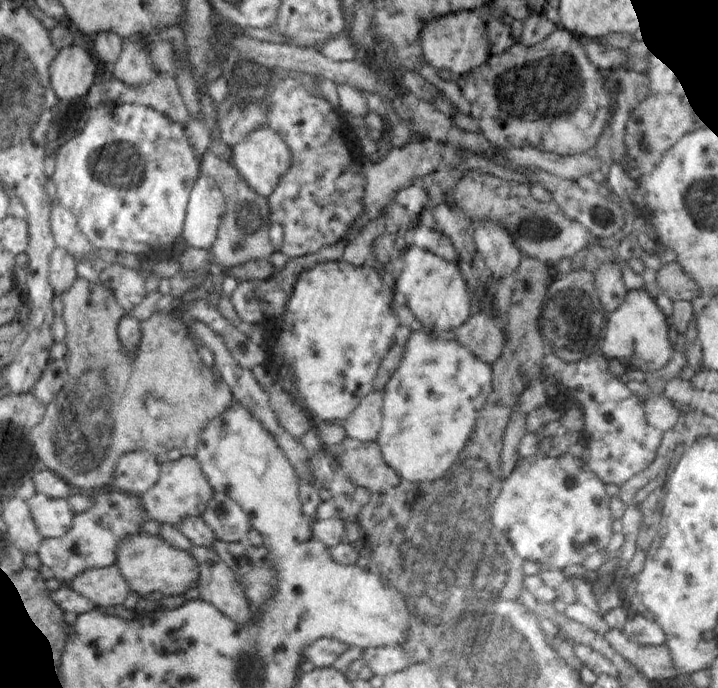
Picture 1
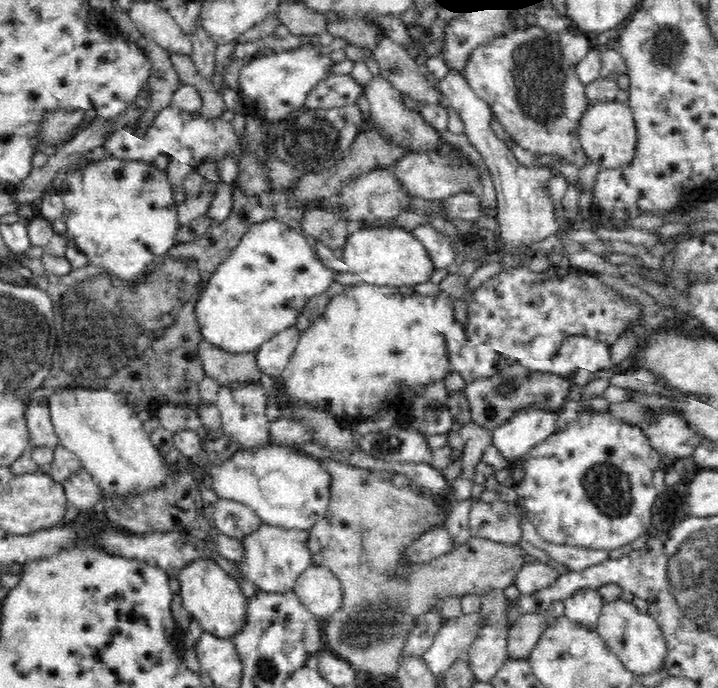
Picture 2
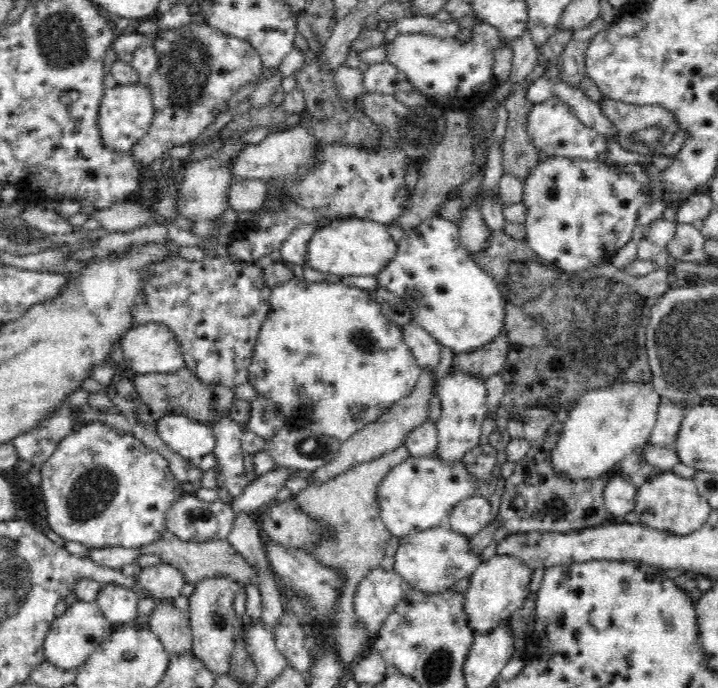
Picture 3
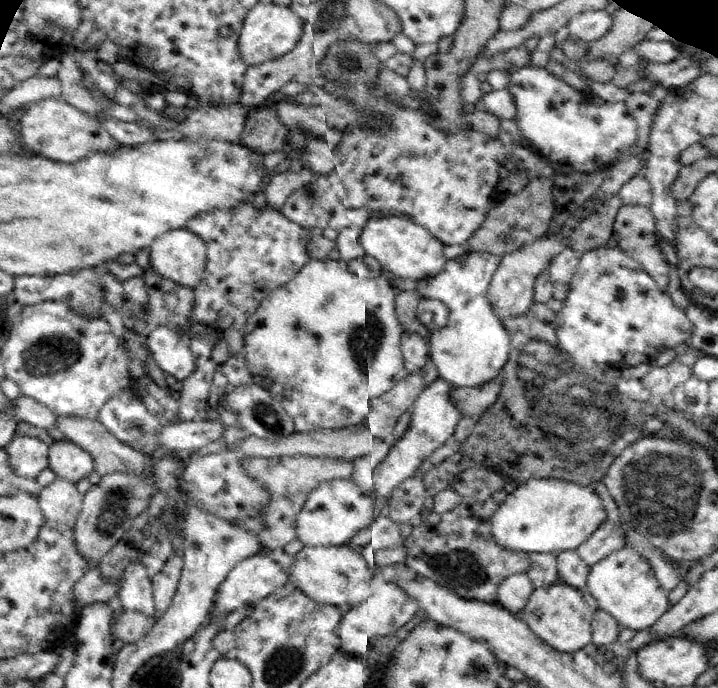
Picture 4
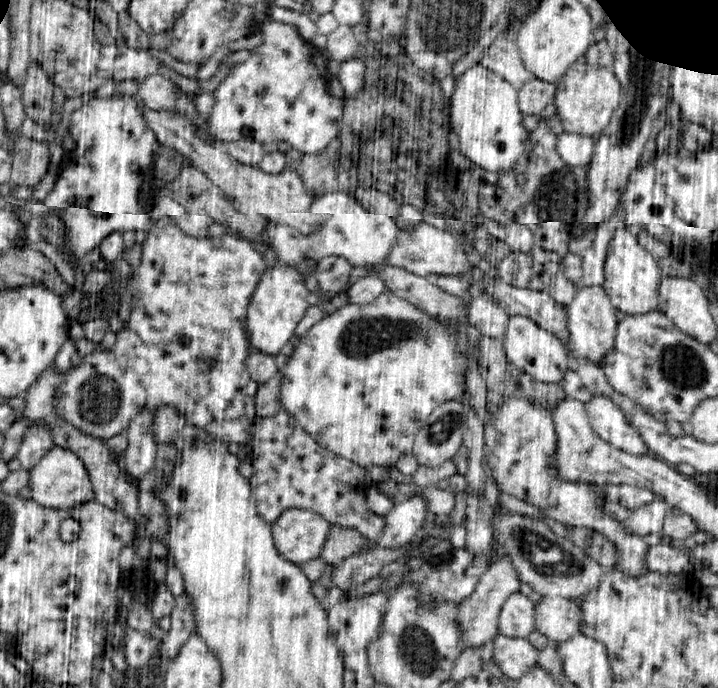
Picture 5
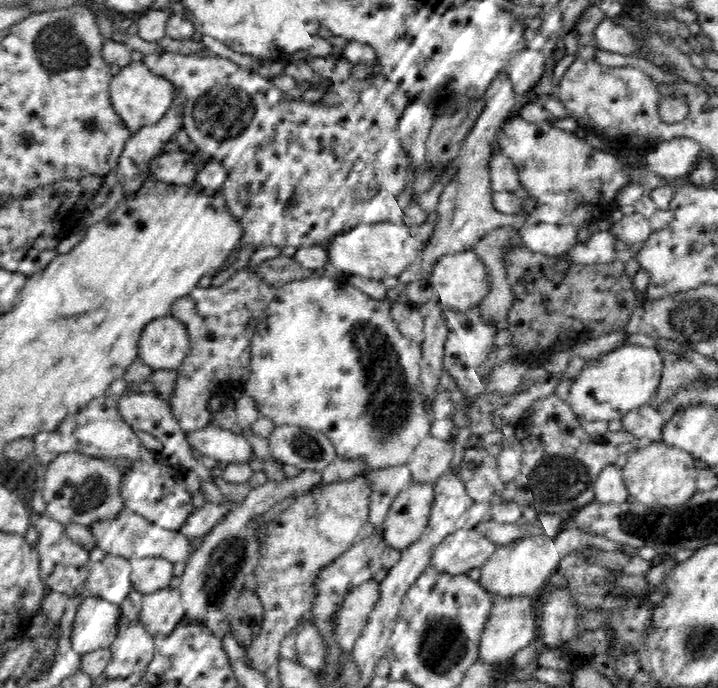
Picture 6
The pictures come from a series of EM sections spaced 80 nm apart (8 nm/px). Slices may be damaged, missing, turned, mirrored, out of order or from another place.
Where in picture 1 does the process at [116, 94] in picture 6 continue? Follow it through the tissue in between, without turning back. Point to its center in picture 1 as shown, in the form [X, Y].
[454, 42]

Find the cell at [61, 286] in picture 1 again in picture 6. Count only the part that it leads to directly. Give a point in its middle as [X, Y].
[149, 576]

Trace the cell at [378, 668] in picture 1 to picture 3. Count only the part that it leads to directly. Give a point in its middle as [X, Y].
[669, 419]

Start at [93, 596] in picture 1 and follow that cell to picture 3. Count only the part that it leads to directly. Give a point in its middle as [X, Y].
[488, 656]

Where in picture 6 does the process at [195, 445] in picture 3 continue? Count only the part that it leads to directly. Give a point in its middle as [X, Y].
[213, 441]

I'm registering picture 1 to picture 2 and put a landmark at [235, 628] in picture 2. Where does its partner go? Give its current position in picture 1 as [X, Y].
[135, 558]

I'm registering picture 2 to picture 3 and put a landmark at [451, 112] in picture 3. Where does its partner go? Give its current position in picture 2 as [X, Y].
[279, 118]

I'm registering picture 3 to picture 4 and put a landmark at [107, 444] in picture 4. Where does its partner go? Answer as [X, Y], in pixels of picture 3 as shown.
[179, 543]

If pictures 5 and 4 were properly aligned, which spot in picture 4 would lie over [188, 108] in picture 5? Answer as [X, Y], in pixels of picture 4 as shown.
[617, 215]

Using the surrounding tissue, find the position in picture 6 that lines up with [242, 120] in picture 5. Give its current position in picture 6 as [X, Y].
[532, 161]

